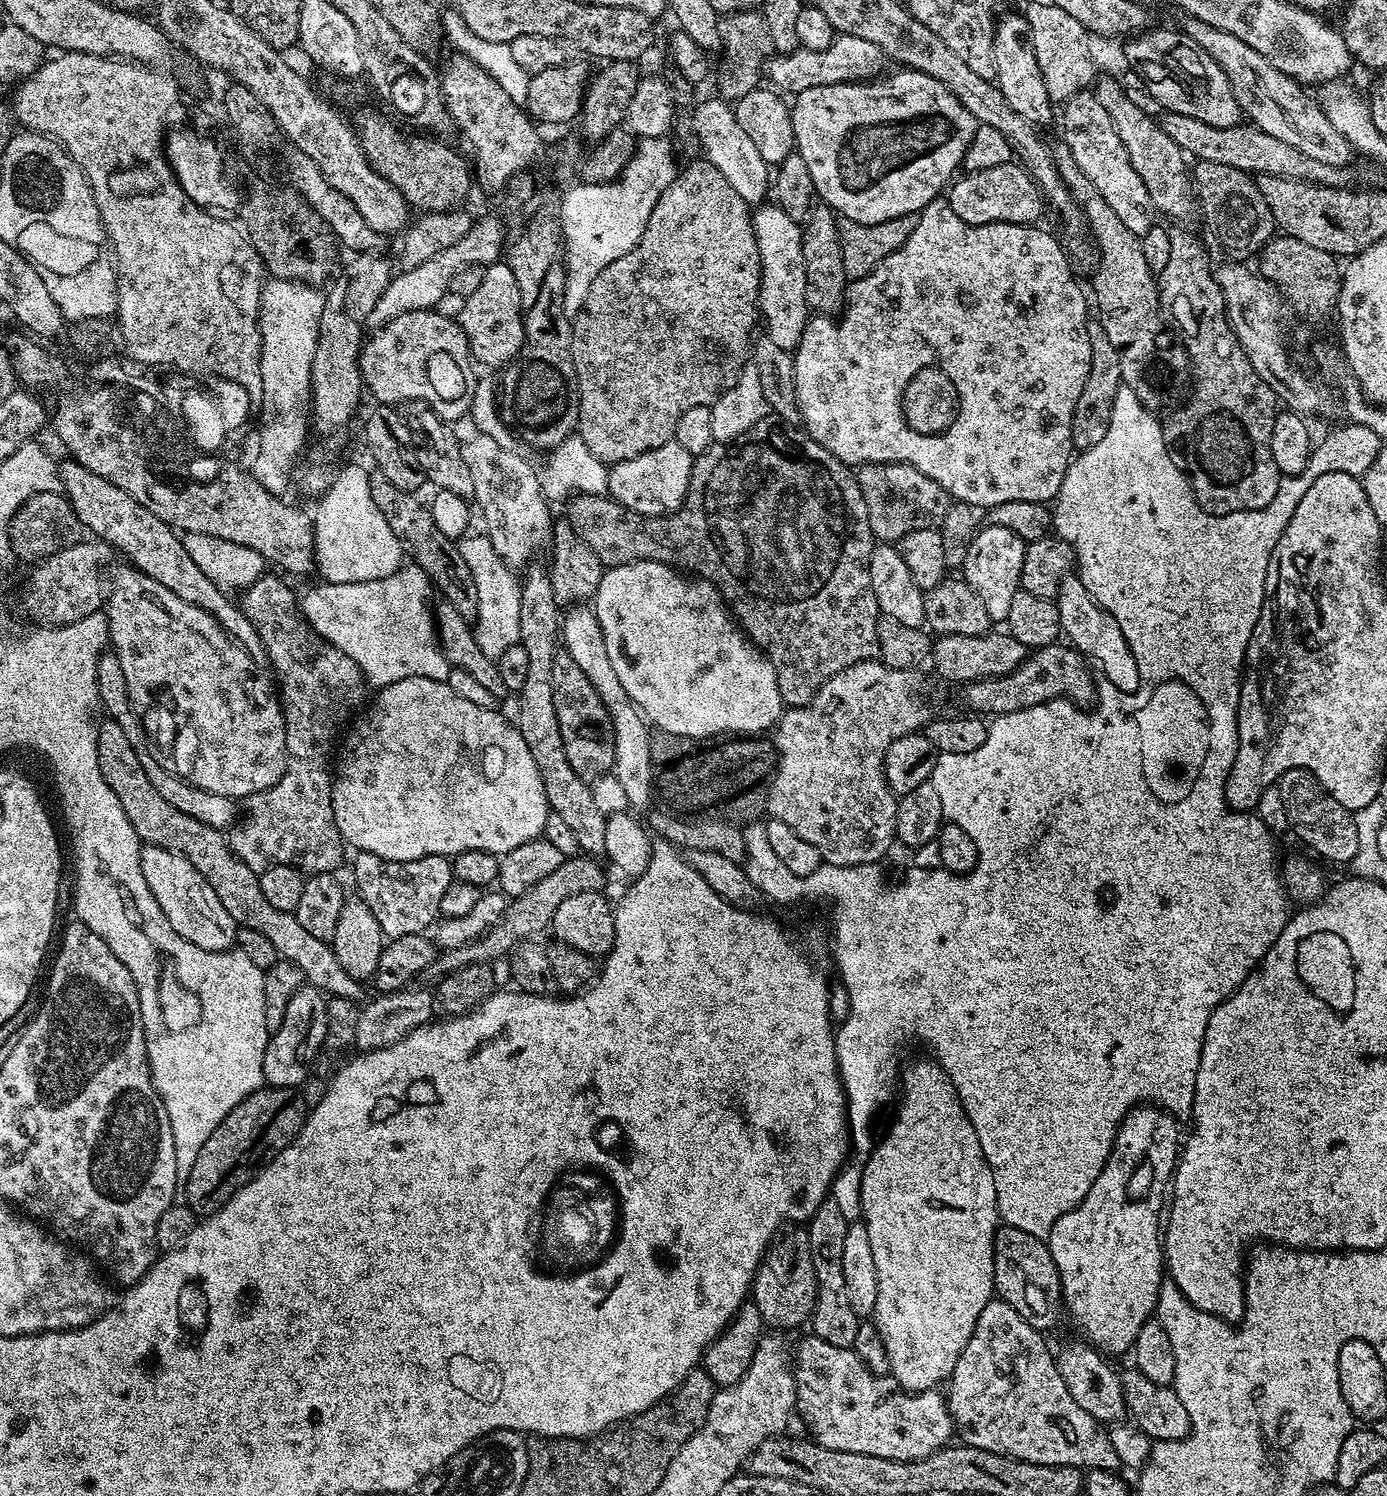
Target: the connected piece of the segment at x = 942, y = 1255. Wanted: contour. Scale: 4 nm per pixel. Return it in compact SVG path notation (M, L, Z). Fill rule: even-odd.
M931 1058L918 1061L916 1068L907 1068L902 1072L904 1105L897 1110L896 1121L889 1126L888 1133L881 1138L880 1144L878 1140L862 1164L864 1173L860 1190L860 1215L866 1226L866 1234L870 1236L870 1247L874 1250L874 1270L878 1270L878 1300L874 1302L870 1320L875 1324L878 1334L882 1334L882 1342L886 1342L888 1372L905 1392L918 1393L935 1389L951 1377L962 1350L966 1350L966 1342L970 1342L970 1334L974 1334L978 1314L982 1314L982 1310L986 1310L988 1303L994 1299L994 1238L998 1213L992 1167L982 1154L982 1142L978 1142L978 1134L974 1134L974 1126L970 1126L968 1115L958 1098L958 1090L954 1090L954 1082L950 1082L946 1070L942 1070L942 1066Z

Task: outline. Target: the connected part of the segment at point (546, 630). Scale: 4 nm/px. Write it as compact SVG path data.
M532 567L523 569L520 580L518 626L520 644L526 649L527 670L525 685L518 694L520 704L516 725L530 748L534 762L538 765L546 789L549 811L560 816L572 829L574 838L585 855L598 858L605 852L607 817L595 805L591 785L574 772L574 768L566 759L554 707L553 664L554 654L560 642L562 606L554 598L554 586L550 586L548 568Z

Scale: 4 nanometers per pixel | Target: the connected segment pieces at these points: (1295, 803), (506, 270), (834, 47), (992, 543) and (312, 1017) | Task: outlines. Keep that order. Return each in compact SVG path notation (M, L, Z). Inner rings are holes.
M1291 768L1278 781L1282 802L1286 802L1289 829L1308 848L1313 848L1324 860L1332 864L1351 865L1358 854L1358 826L1355 815L1342 802L1338 802L1305 768Z
M497 262L487 265L484 268L484 277L478 285L478 290L474 290L474 294L463 297L461 304L464 305L460 308L458 323L468 339L468 351L471 352L473 361L477 365L489 364L490 367L497 368L497 370L511 364L520 355L521 348L524 347L524 313L520 310L518 282L508 263Z
M836 34L826 50L806 50L799 47L793 52L773 55L766 65L766 76L773 80L772 84L781 93L795 94L814 86L871 80L885 71L884 64L886 65L885 54L878 50L878 46L874 46L874 42L866 42L866 38Z
M988 524L975 533L966 550L962 578L974 590L974 594L982 598L982 606L986 606L986 614L990 614L994 622L1007 621L1014 594L1021 591L1025 543L1025 540L1018 538L1018 534L1014 534L1014 530Z
M305 986L290 998L290 1006L286 1006L286 1018L282 1018L282 1026L268 1037L266 1054L264 1055L264 1078L273 1088L295 1088L303 1085L316 1055L324 1047L324 1039L328 1033L328 1000L325 993L317 988Z

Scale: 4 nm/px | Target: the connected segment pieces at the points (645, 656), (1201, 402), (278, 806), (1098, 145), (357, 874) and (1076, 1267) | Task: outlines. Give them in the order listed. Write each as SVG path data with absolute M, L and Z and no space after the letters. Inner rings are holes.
M639 560L633 564L623 564L605 571L594 597L594 611L602 626L602 634L606 638L606 651L610 654L610 663L613 664L618 674L618 682L622 682L622 690L626 690L633 704L653 725L656 723L655 727L659 731L679 736L716 738L721 734L760 734L765 731L763 728L771 729L779 721L782 715L782 705L774 666L766 659L763 652L744 635L739 623L728 611L728 605L720 597L720 591L708 580L689 578L685 573L662 562Z
M1184 226L1173 227L1170 231L1170 259L1166 261L1166 270L1158 273L1160 311L1190 358L1194 383L1187 399L1167 413L1168 421L1165 419L1162 424L1164 441L1170 458L1174 458L1187 476L1188 485L1202 510L1225 516L1231 512L1265 508L1274 502L1274 494L1278 494L1282 479L1270 450L1270 434L1274 434L1278 401L1274 390L1258 378L1258 370L1250 366L1250 358L1246 358L1246 350L1242 350L1232 323L1224 313L1224 295L1216 281L1213 265L1208 265L1208 252L1203 242L1194 233L1180 227Z
M271 574L260 576L258 582L243 589L242 596L243 612L258 630L260 641L264 644L267 663L272 663L273 670L280 675L281 682L285 684L282 704L286 709L286 772L290 777L279 780L266 792L256 792L247 797L248 816L239 821L239 825L248 828L248 852L252 852L252 856L248 856L246 866L263 870L270 866L290 864L305 874L315 874L319 871L335 873L336 867L344 860L346 845L340 837L332 809L334 783L328 770L328 758L332 754L332 743L336 740L340 720L346 719L360 703L365 703L366 677L360 667L342 650L328 646L325 647L325 652L320 652L322 641L302 619L298 611L298 596L292 593L290 585L283 584L278 577Z
M1085 90L1074 94L1074 98L1063 101L1064 117L1060 124L1064 127L1062 143L1074 154L1074 162L1082 166L1082 174L1094 182L1095 188L1102 193L1102 198L1118 214L1122 221L1134 234L1144 236L1150 230L1158 213L1150 202L1150 193L1142 183L1142 178L1130 166L1130 154L1126 154L1126 146L1122 146L1122 138L1118 138L1118 130L1114 130L1114 122L1110 122L1110 114L1098 102L1095 91Z
M357 851L352 860L352 876L356 879L359 899L374 910L374 918L382 926L385 937L405 936L415 932L424 932L437 923L441 915L439 903L447 888L452 886L452 862L447 856L424 856L420 860L387 860L369 852Z
M1155 1106L1131 1108L1116 1132L1116 1141L1106 1166L1090 1194L1077 1208L1062 1214L1046 1237L1046 1243L1060 1275L1062 1304L1069 1316L1084 1331L1083 1339L1097 1349L1127 1353L1138 1338L1138 1330L1153 1319L1160 1297L1160 1285L1166 1276L1162 1247L1162 1213L1166 1193L1176 1170L1178 1145L1182 1132L1176 1129L1177 1117Z

